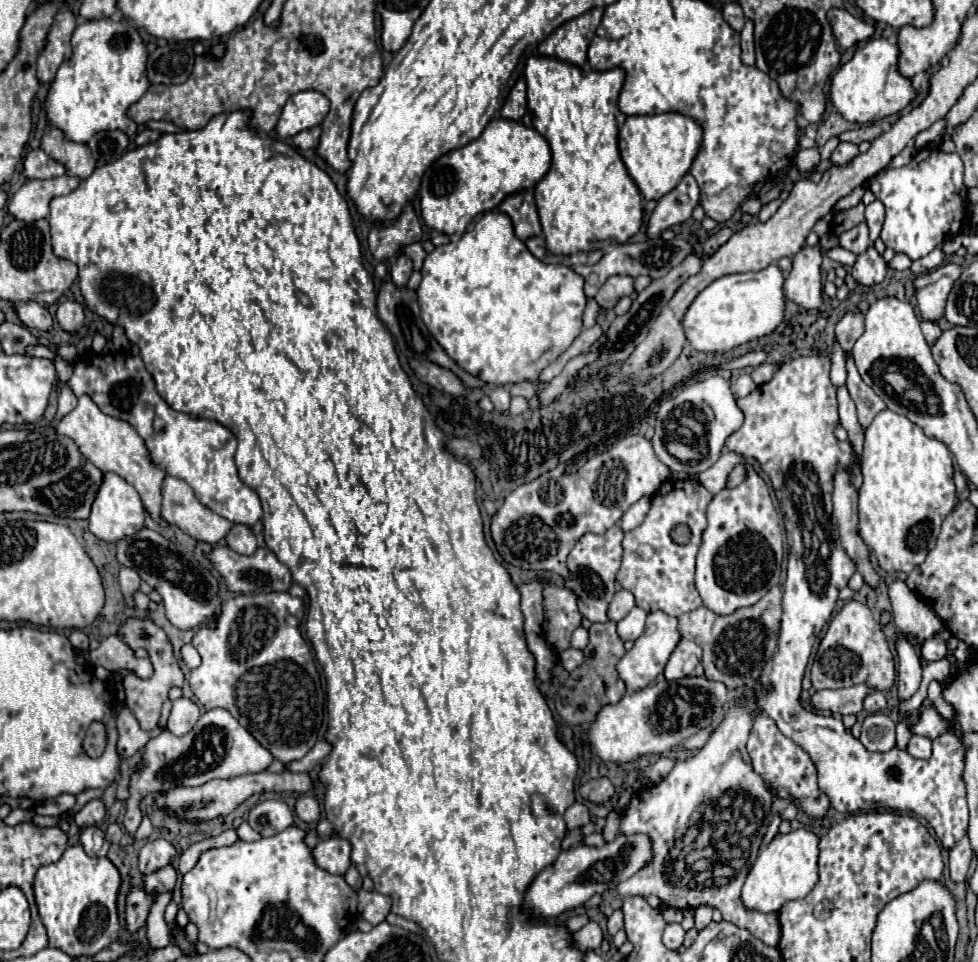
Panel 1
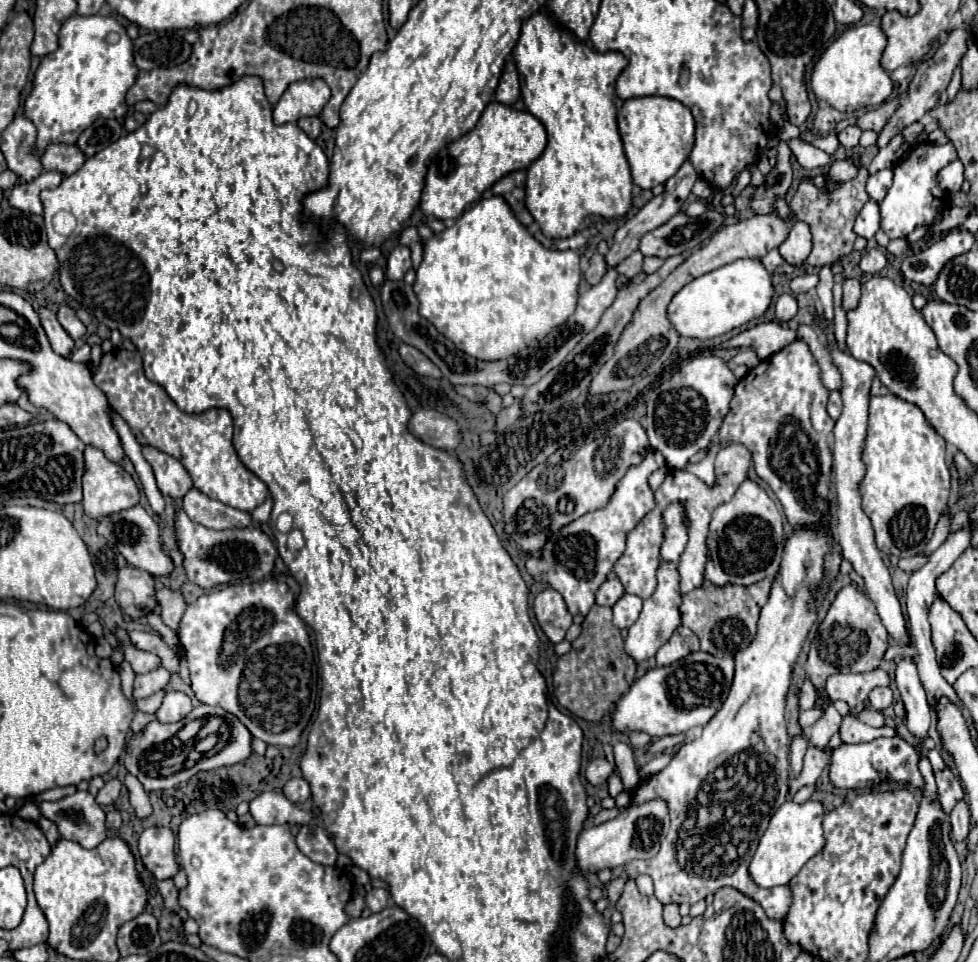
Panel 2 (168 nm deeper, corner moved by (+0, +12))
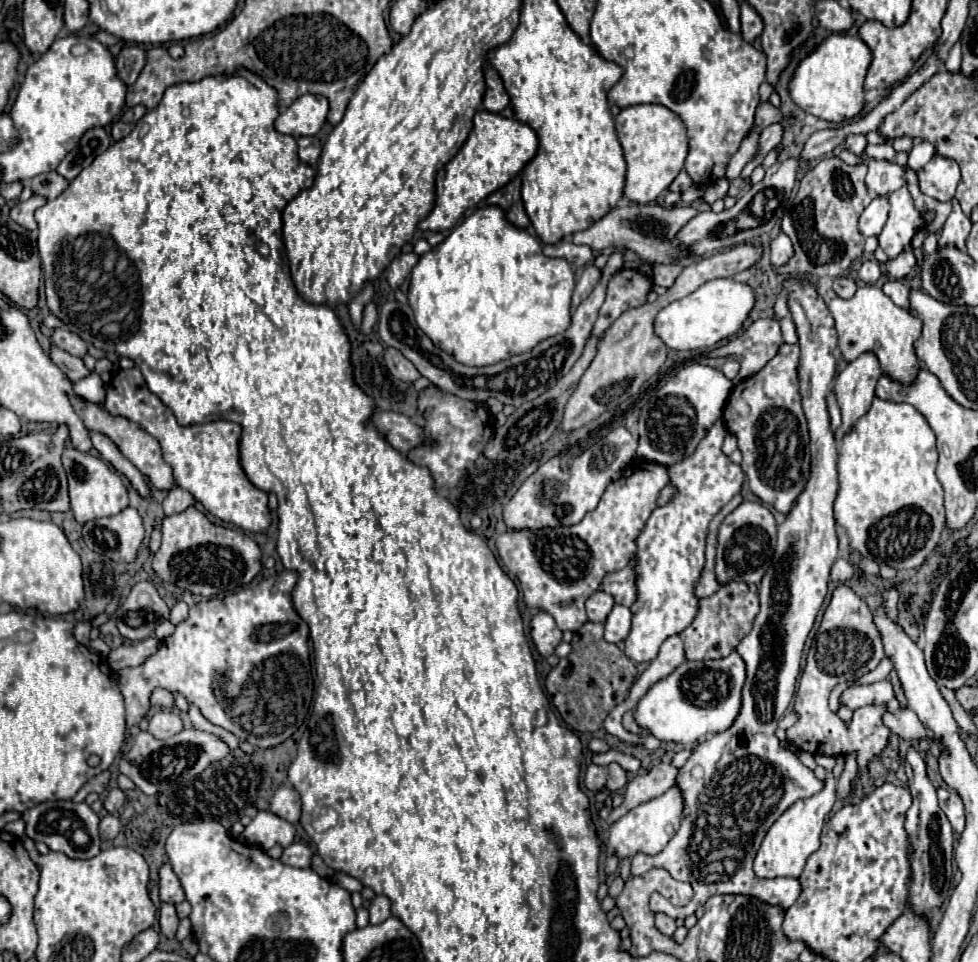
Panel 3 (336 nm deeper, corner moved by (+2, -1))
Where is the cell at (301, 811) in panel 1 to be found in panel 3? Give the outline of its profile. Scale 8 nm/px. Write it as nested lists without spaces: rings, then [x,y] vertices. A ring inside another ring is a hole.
[[[292,786],[278,788],[270,802],[270,810],[280,818],[286,818],[290,824],[296,824],[300,820],[300,808],[302,808],[300,794]]]

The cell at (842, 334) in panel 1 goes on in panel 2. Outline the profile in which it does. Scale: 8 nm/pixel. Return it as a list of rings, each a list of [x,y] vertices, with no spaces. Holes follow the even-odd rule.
[[[844,279],[842,283],[844,287],[844,309],[854,309],[856,307],[856,301],[860,299],[860,281],[858,279]]]

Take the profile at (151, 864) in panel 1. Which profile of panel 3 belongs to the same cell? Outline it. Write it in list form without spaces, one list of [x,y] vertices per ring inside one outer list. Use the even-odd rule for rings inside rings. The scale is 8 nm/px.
[[[162,864],[158,874],[160,874],[160,900],[162,902],[172,902],[172,904],[182,902],[184,900],[184,890],[182,890],[180,880],[174,874],[172,866],[170,864]]]

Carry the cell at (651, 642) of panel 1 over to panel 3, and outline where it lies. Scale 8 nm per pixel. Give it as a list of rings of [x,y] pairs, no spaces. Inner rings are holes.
[[[718,420],[698,444],[696,452],[676,466],[668,468],[670,482],[678,488],[676,496],[664,506],[656,508],[646,522],[646,528],[638,536],[638,566],[636,566],[636,588],[638,600],[630,606],[632,630],[626,638],[626,656],[634,662],[652,662],[658,656],[662,642],[668,636],[680,634],[688,628],[696,616],[698,600],[692,592],[704,568],[706,534],[712,516],[740,492],[744,472],[728,456],[722,454],[726,430]]]

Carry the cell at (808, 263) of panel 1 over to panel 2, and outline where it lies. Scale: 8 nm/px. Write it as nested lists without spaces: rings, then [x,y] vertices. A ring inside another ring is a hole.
[[[802,221],[792,223],[786,241],[778,247],[780,255],[792,265],[800,265],[804,257],[808,257],[810,249],[812,249],[812,235],[808,233],[808,225],[804,225]]]

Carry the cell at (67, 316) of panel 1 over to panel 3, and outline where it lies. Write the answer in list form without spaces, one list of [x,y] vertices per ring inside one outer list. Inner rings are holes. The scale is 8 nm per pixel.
[[[56,328],[52,334],[52,340],[58,348],[62,348],[78,358],[86,356],[86,342],[82,342],[82,338],[78,338],[78,334],[70,332],[68,328]]]

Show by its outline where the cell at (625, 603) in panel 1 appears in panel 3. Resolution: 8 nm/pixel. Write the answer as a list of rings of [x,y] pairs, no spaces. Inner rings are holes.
[[[604,590],[594,592],[586,602],[586,612],[590,622],[606,622],[610,610],[614,608],[614,598]]]

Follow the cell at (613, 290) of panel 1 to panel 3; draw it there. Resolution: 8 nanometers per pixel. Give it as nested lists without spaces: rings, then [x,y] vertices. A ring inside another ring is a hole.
[[[594,264],[586,266],[586,270],[582,272],[582,276],[580,276],[578,284],[576,284],[574,296],[572,296],[572,310],[574,310],[584,298],[588,298],[588,294],[590,294],[592,288],[598,284],[598,280],[600,280],[600,270],[598,270]]]

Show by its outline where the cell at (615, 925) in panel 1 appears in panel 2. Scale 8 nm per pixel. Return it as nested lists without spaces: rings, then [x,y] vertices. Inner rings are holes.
[[[616,877],[616,879],[612,879],[612,881],[608,883],[606,893],[608,893],[608,899],[610,899],[610,905],[612,905],[612,907],[616,905],[622,889],[624,889],[624,877]]]

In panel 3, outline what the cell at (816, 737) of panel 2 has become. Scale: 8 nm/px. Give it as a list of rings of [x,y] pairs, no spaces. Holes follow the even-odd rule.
[[[816,754],[814,756],[816,764],[820,764],[824,770],[826,770],[826,780],[824,780],[824,788],[822,792],[810,796],[810,798],[804,798],[804,800],[798,800],[794,802],[774,824],[772,828],[768,830],[766,838],[762,840],[762,846],[754,858],[754,872],[758,878],[764,878],[764,880],[770,880],[770,878],[798,878],[804,870],[804,864],[808,860],[810,854],[814,854],[820,846],[820,832],[822,832],[822,826],[824,826],[824,820],[826,816],[830,814],[832,806],[834,806],[834,800],[836,800],[836,778],[832,776],[832,768],[836,764],[836,758],[834,756],[826,756],[826,754]]]

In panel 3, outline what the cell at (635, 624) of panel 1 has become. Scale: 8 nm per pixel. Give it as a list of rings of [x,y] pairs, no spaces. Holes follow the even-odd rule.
[[[616,604],[612,608],[612,612],[608,614],[604,638],[608,642],[614,642],[614,644],[618,644],[620,640],[626,640],[626,636],[630,634],[630,624],[632,624],[632,612],[630,612],[630,608]]]

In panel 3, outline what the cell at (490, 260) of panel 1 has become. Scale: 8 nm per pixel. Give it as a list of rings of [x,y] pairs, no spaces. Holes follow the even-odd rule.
[[[486,206],[486,208],[478,208],[474,210],[470,216],[464,218],[464,222],[460,226],[456,226],[452,230],[452,234],[440,242],[438,246],[434,246],[430,252],[426,252],[424,256],[420,256],[418,264],[412,270],[410,276],[410,290],[408,290],[408,302],[414,310],[416,316],[416,324],[424,330],[424,334],[444,352],[448,352],[450,356],[454,356],[458,362],[466,364],[466,366],[490,366],[496,362],[502,362],[506,358],[512,358],[516,354],[526,354],[530,350],[534,350],[538,346],[538,342],[554,336],[554,334],[562,334],[568,330],[570,326],[570,298],[574,292],[574,268],[570,266],[570,262],[566,262],[564,258],[546,258],[540,250],[540,242],[538,238],[530,236],[526,230],[516,228],[514,224],[510,224],[504,216],[504,210],[498,206]]]

